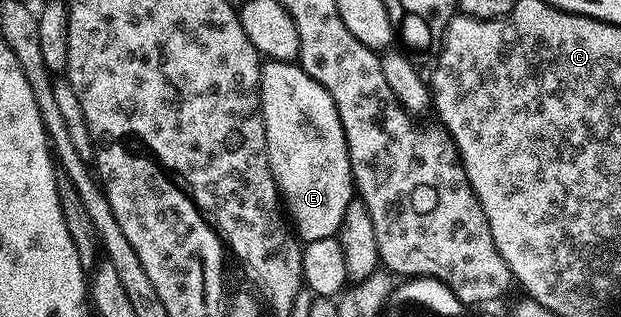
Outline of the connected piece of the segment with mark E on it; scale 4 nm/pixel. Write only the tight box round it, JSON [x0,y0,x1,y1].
[261,61,355,243]

